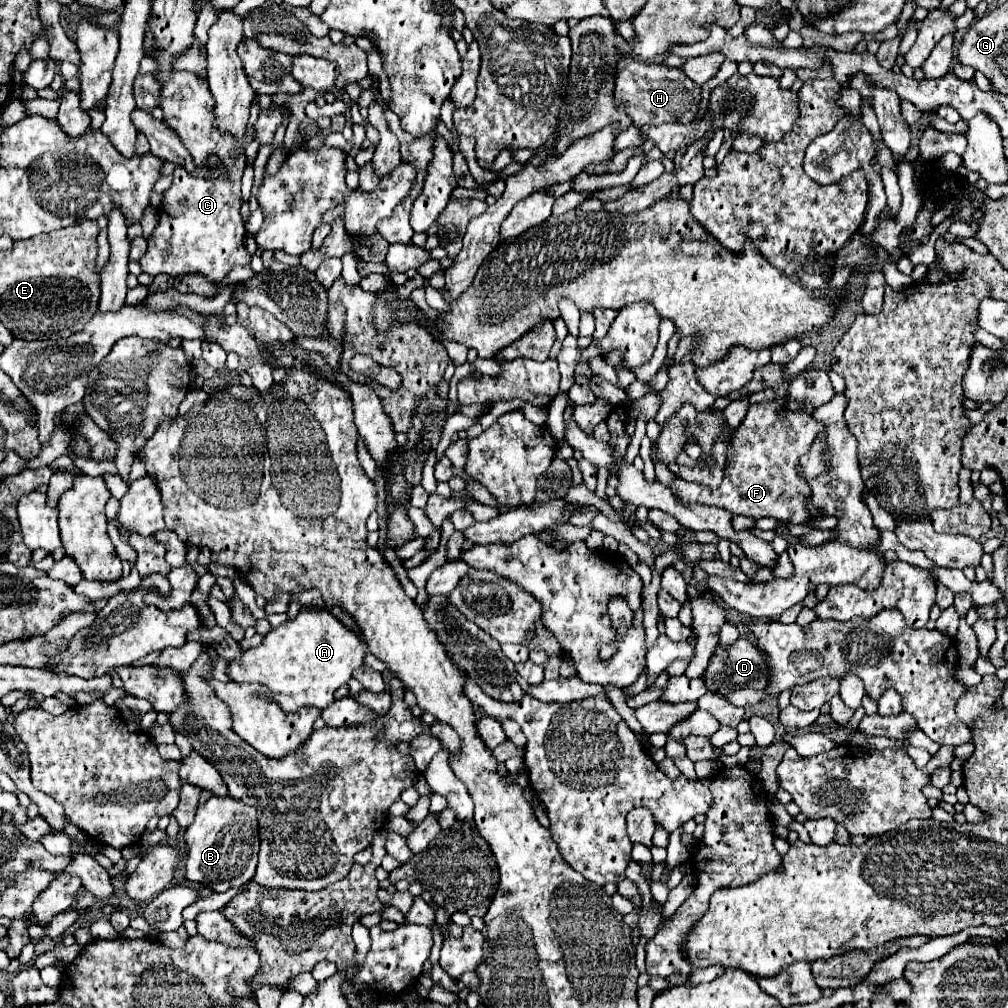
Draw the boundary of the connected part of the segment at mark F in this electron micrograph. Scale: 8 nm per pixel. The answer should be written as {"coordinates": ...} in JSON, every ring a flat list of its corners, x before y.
{"coordinates":[[782,397,768,403,756,403,750,405,746,419,742,419,732,439,732,447,728,451,728,469,718,489,710,491,704,485,688,483,676,477,666,465,656,465,656,477,660,483,674,487,674,493,682,505,715,505,744,517,774,517,790,523,808,523,810,513,802,503,806,497,810,497,810,487,796,473,796,465,798,457,808,453,810,443,822,429,824,425,816,423,810,413,784,413]]}

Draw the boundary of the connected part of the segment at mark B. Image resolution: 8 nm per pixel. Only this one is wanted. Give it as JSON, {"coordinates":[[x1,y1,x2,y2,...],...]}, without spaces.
{"coordinates":[[212,795,204,805,198,807,194,823,186,829,186,845,188,881,208,885,218,893,248,883,256,873,260,851,258,817,254,807,230,799,230,795]]}

